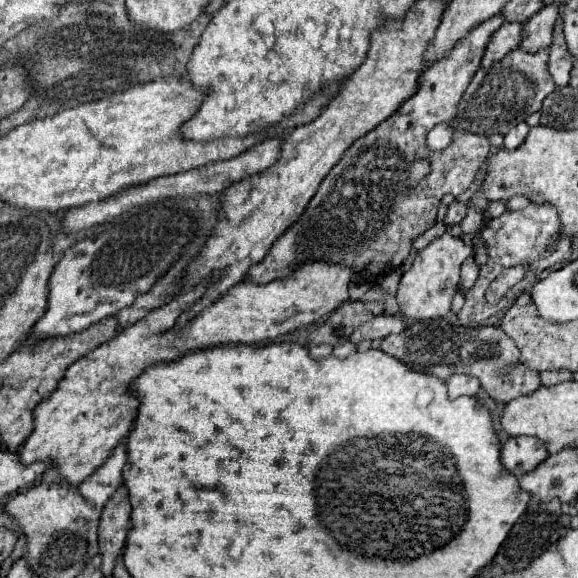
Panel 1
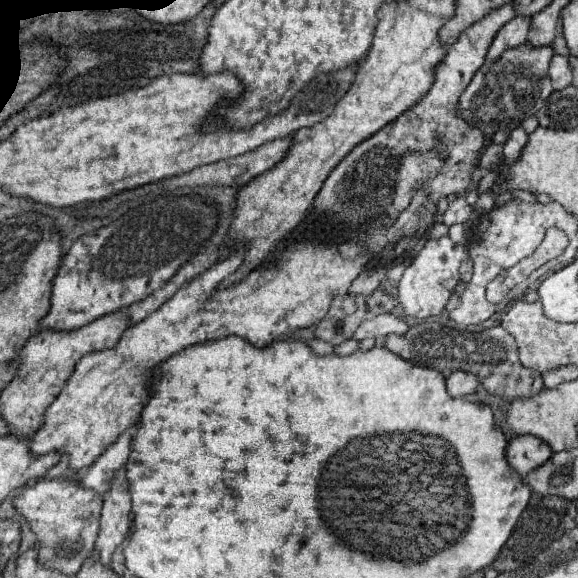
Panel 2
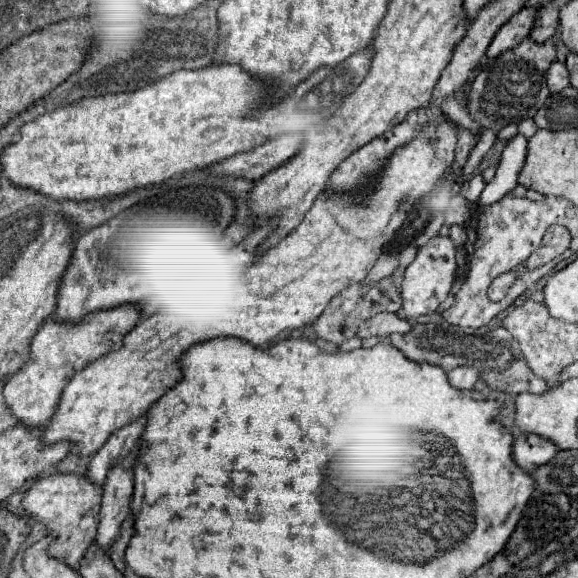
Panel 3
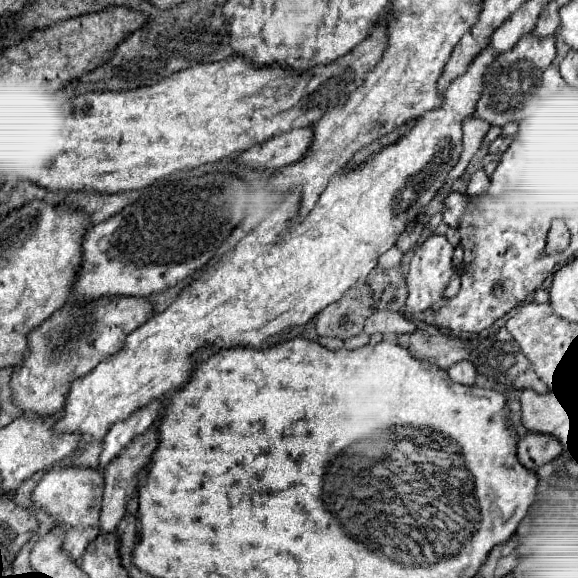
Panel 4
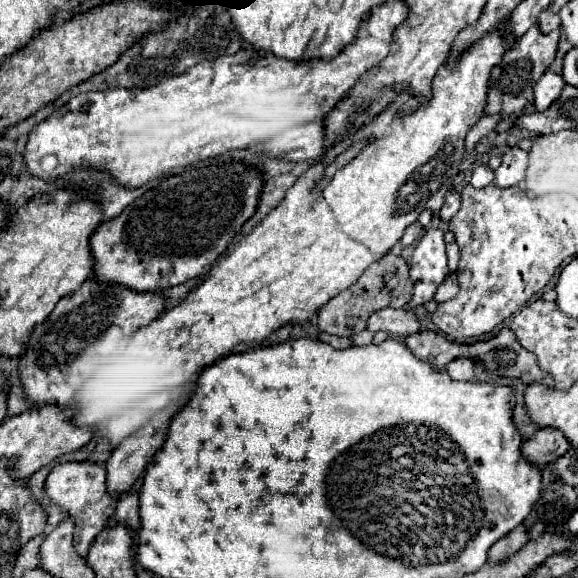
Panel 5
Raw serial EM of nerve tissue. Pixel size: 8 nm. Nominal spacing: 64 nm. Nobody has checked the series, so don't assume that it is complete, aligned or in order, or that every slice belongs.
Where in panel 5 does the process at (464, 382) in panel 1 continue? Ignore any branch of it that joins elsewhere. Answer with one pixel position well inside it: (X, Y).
(461, 369)

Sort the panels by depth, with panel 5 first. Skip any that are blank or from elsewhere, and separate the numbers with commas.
5, 4, 3, 2, 1

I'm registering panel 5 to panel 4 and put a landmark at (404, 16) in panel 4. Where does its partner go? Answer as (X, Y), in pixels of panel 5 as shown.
(404, 16)

